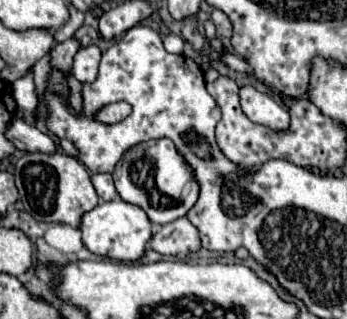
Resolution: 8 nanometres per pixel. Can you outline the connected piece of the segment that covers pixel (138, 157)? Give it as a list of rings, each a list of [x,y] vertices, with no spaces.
[[[169,138],[145,140],[131,146],[117,162],[113,180],[119,196],[143,208],[153,224],[169,224],[185,216],[199,198],[199,182],[193,168]]]

